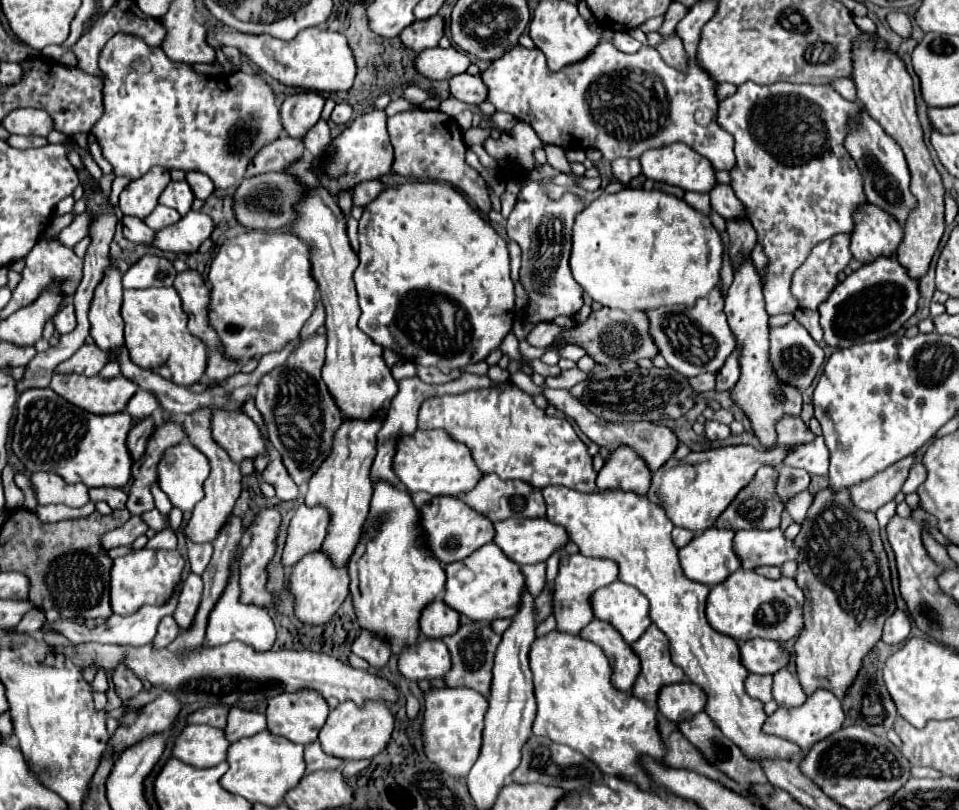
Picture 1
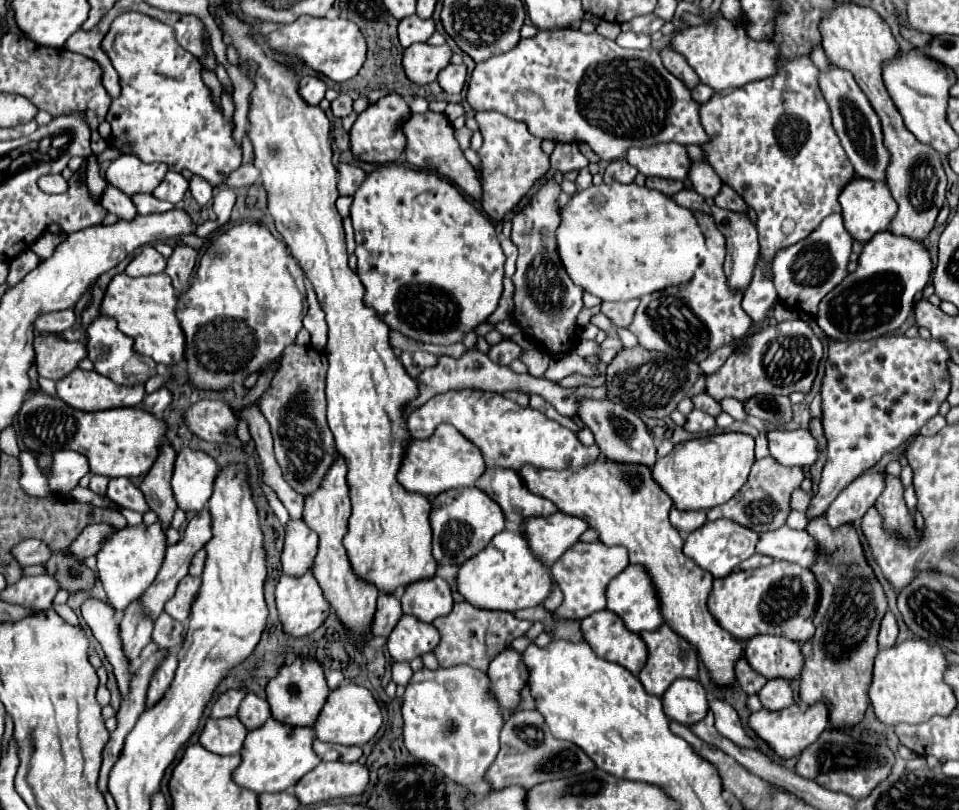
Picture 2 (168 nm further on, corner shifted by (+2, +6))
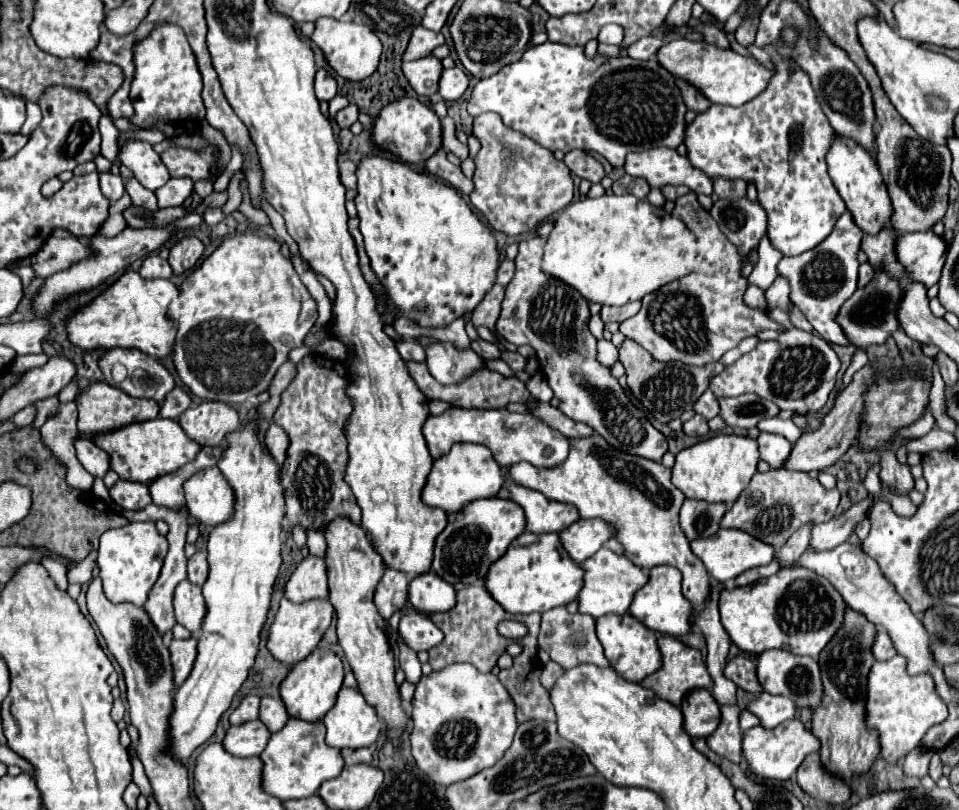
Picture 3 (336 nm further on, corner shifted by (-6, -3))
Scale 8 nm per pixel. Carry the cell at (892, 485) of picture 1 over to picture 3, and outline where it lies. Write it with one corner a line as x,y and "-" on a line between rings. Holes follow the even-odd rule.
862,500
856,506
852,506
848,512
844,512
842,516
836,516
830,522
814,526
808,548
816,550
816,552
822,552
822,550
832,550
838,544
846,542
850,532
856,528
856,524
862,518
866,518
866,512
870,510
870,506
872,506
872,502

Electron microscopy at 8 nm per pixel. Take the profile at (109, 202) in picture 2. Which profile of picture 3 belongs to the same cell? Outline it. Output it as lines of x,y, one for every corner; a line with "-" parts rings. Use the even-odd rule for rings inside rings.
106,172
106,174
98,174
100,176
100,188
102,188
102,194
116,202
124,196
124,182
122,182
122,176
120,174
112,174
112,172

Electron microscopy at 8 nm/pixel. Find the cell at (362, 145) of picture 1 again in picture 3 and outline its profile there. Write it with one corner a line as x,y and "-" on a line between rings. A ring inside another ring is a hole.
400,98
380,112
374,126
374,144
396,152
406,162
426,162
442,146
442,120
432,108
418,102
416,98

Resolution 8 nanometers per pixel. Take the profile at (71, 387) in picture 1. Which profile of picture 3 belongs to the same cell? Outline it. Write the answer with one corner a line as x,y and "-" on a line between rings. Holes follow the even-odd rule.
96,382
90,384
80,396
78,396
78,430
84,436
100,436
106,432
114,432
116,428
124,428
134,422
142,420
154,420
160,412
160,406
152,400
144,398
132,398
124,394
120,388
114,388
106,382

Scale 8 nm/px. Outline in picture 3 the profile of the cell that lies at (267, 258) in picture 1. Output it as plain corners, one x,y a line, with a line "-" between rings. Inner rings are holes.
238,234
238,236
230,236
226,238
180,286
178,286
180,294
178,298
168,306
168,318
172,322
176,322
176,340
174,340
174,348
172,348
172,360
176,366
176,372
180,376
180,380
190,388
190,392
198,398
204,400
218,400
218,402
226,402
226,404
236,404
236,402
244,402
250,396
258,396
260,392
268,390
276,370
280,368
282,362
288,360
288,352
292,348
298,348
304,344
306,334
310,332
310,328
314,326
318,312
316,312
316,302
310,296
310,292
306,290
306,286
300,282
300,276
296,274
292,262
288,258
282,256
280,252
280,244
270,240
270,238
260,238
256,234

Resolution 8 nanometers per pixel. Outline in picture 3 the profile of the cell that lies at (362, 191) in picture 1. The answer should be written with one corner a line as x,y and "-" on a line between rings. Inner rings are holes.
346,160
338,164
340,168
340,180
346,188
346,200
354,200
356,198
356,164

